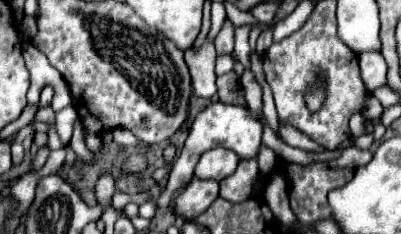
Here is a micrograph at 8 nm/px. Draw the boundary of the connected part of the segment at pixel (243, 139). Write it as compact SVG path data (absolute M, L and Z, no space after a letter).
M222 102L210 104L208 108L204 108L204 110L196 116L196 120L194 120L194 124L192 124L192 128L190 128L190 132L188 132L184 150L182 150L182 154L178 156L178 160L174 162L174 166L172 166L172 172L170 172L166 190L164 190L164 194L158 198L158 204L164 206L164 208L168 208L168 206L170 206L170 200L172 200L172 196L174 196L174 192L178 192L182 186L186 186L186 184L194 178L196 160L198 160L198 156L200 156L204 150L210 150L210 148L216 148L216 146L224 146L224 148L236 152L240 160L248 160L248 158L256 158L256 156L258 156L260 140L262 140L262 124L254 118L254 114L252 114L248 108L230 106L230 104L222 104Z

